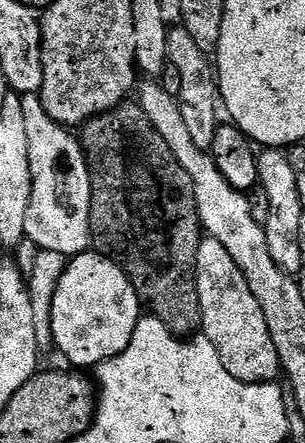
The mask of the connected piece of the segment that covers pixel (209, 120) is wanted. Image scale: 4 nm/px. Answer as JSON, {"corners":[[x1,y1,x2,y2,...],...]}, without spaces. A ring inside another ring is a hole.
{"corners":[[182,26,169,27,166,50,168,51,168,63,178,66,182,77,182,92,179,102,182,119,186,121,187,130,194,137,194,142,197,143,199,148,211,149,216,129,222,123,222,101,218,87,218,77,213,65,206,53,198,50,194,38,190,38,190,30,186,30]]}

